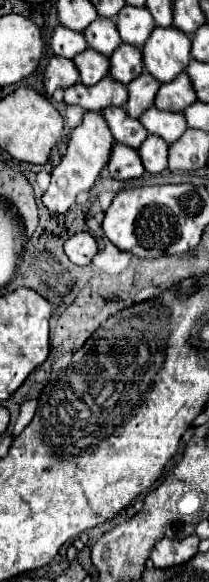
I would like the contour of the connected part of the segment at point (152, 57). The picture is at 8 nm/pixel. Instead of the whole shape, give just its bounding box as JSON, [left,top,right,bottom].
[142,27,190,83]

